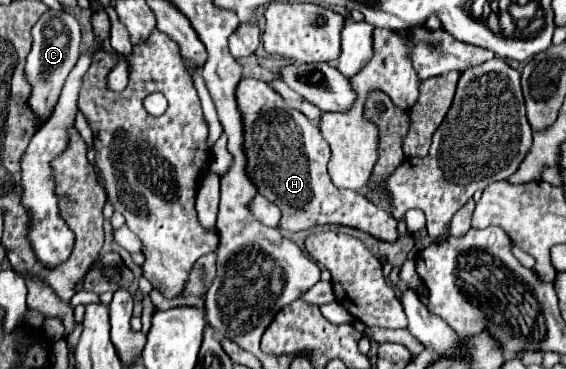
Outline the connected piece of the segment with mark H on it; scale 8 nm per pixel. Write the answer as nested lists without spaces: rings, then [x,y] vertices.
[[[242,79],[238,83],[238,111],[242,113],[242,129],[244,129],[244,153],[246,153],[246,173],[256,183],[260,195],[268,201],[274,201],[282,211],[282,219],[278,223],[280,231],[304,231],[316,225],[348,225],[370,233],[378,241],[394,243],[398,241],[396,219],[390,217],[384,209],[366,201],[358,191],[346,191],[332,185],[326,163],[330,159],[330,147],[322,139],[320,129],[308,121],[300,111],[292,109],[268,83],[258,79]]]

